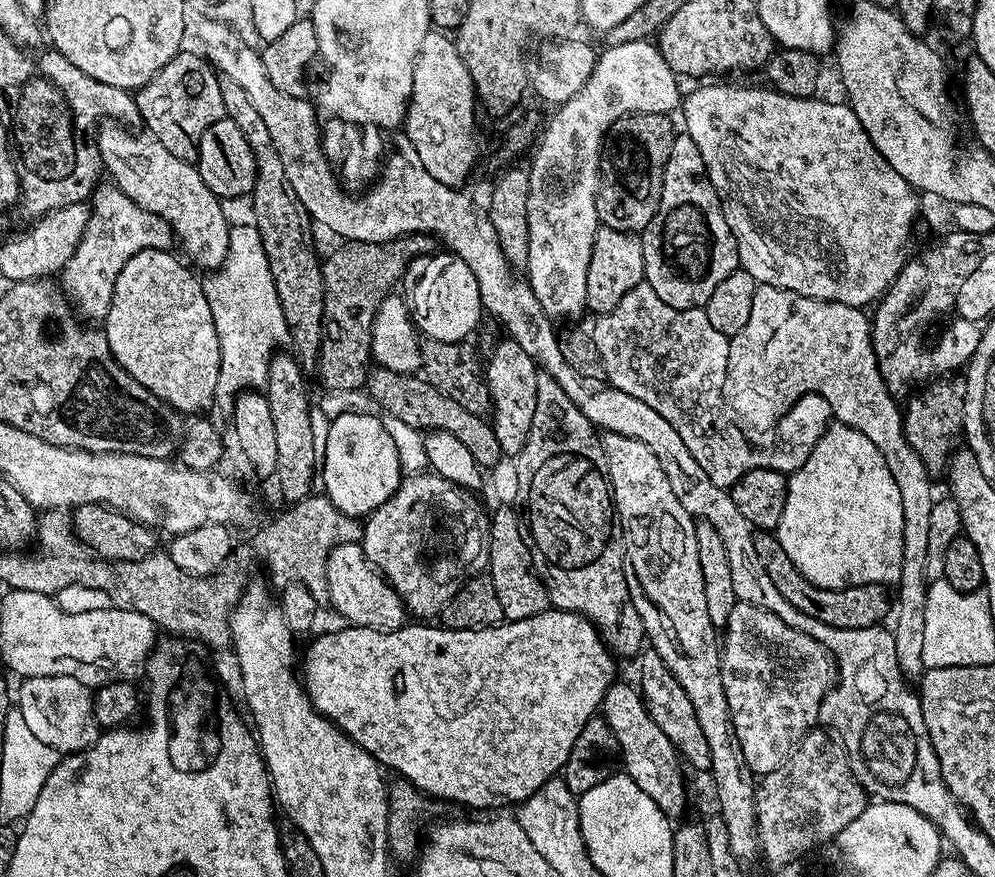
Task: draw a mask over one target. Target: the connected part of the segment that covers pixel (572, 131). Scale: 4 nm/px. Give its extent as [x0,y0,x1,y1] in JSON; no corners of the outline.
[525,38,682,320]

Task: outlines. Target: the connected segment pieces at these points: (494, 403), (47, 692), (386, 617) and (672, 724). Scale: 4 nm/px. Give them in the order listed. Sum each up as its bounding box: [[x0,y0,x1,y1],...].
[[486,338,538,458],[18,676,102,754],[326,543,406,630],[638,651,711,769]]

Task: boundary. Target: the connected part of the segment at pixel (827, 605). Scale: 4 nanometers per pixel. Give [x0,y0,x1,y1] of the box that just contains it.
[753,529,892,629]

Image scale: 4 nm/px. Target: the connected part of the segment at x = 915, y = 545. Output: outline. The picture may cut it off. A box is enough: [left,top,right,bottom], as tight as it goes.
[728,284,934,681]

